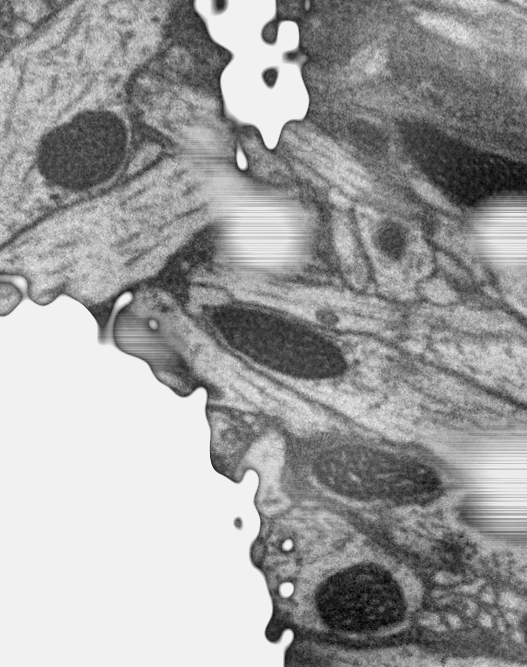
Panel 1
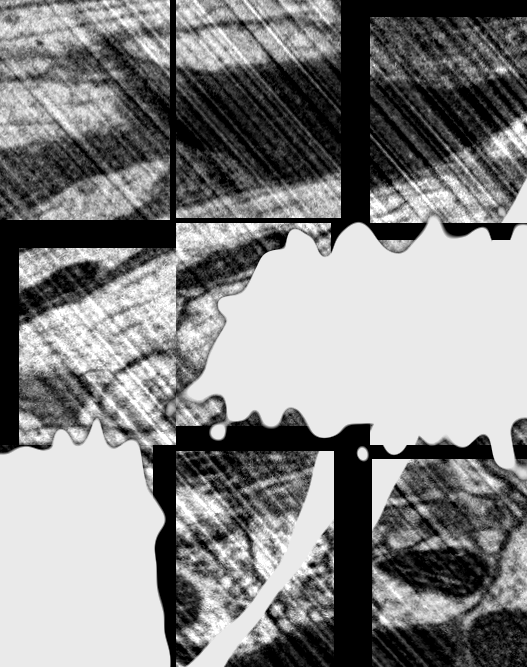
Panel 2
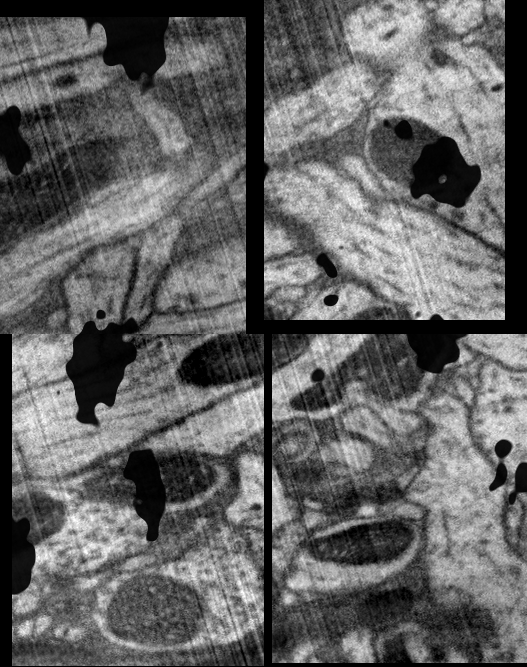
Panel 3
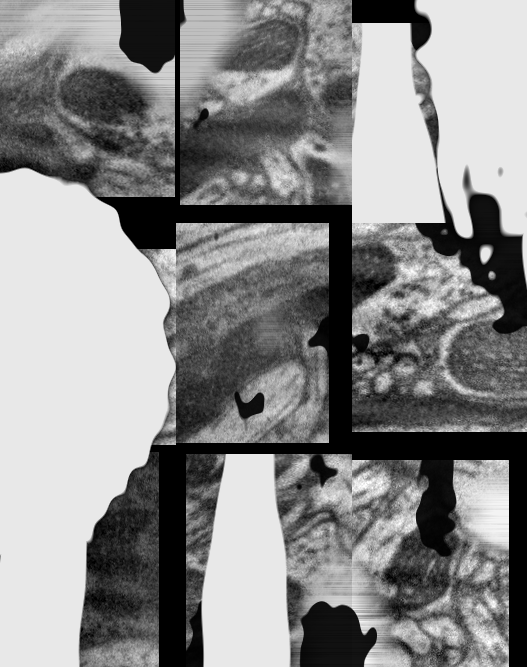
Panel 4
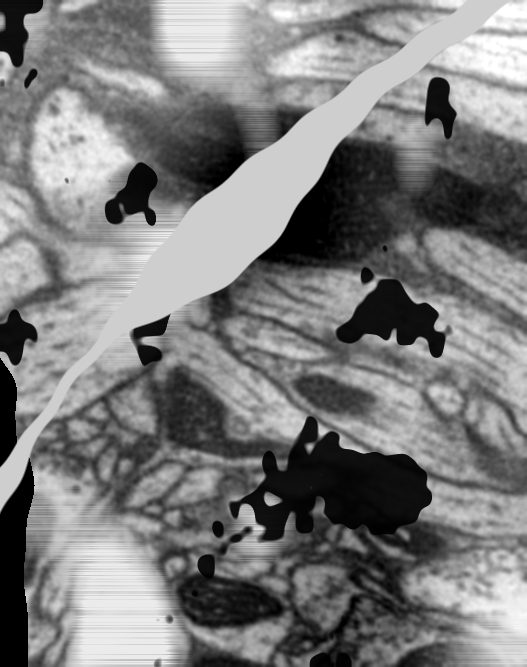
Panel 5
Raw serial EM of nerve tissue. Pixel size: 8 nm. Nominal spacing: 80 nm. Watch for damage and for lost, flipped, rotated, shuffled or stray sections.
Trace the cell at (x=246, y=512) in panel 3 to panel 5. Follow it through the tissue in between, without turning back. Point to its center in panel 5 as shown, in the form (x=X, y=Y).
(x=322, y=595)

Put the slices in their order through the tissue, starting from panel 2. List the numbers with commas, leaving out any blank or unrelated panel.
2, 5, 4, 3, 1

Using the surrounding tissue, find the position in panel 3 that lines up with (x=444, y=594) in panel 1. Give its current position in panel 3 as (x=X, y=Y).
(x=72, y=599)

